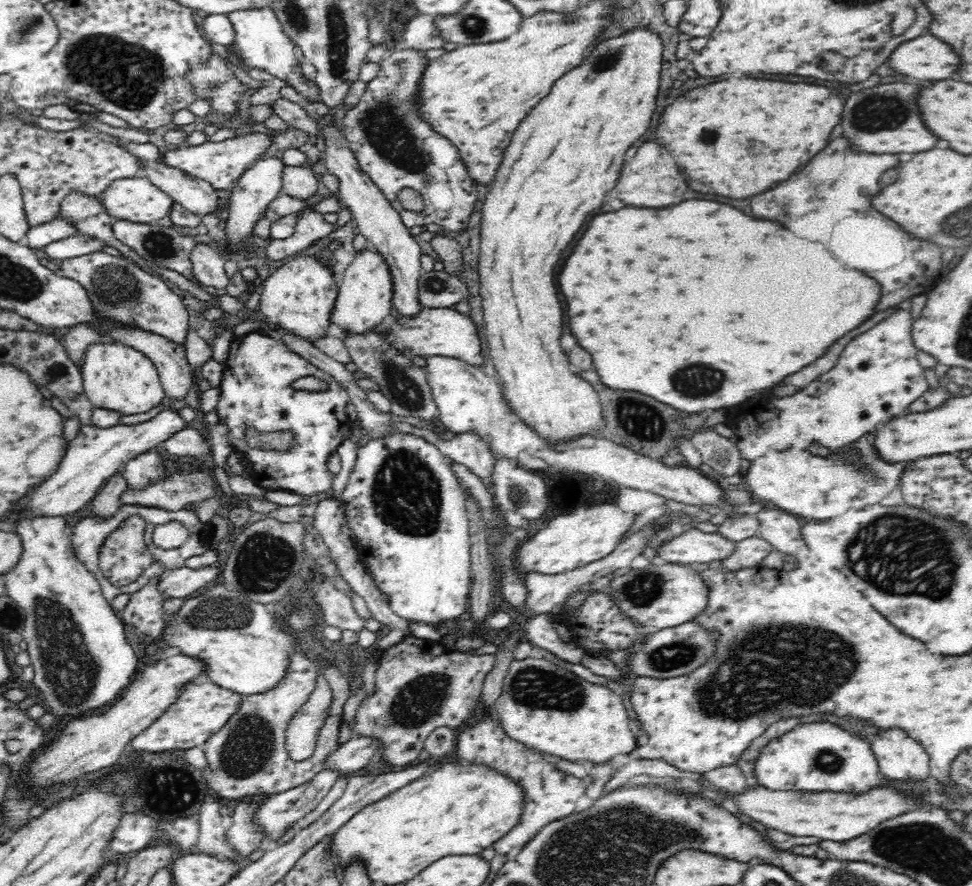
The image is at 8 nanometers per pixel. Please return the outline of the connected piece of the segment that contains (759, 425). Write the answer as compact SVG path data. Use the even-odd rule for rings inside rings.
M898 309L876 326L854 337L844 347L836 366L821 374L813 384L806 385L790 396L773 397L768 393L768 400L754 398L754 402L744 402L738 406L726 408L725 425L733 430L730 437L736 442L743 459L753 461L768 454L774 449L785 449L789 446L804 448L840 448L846 442L857 439L866 432L876 432L888 420L898 416L914 399L920 398L928 388L924 375L925 369L918 361L918 347L914 343L913 327L915 320L908 310Z

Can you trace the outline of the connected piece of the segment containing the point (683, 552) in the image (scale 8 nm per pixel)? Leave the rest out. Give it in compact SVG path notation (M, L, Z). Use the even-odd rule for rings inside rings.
M691 528L678 538L672 538L670 542L662 544L660 550L660 562L698 564L710 564L724 561L732 556L738 548L738 541L726 538L716 533L706 533Z

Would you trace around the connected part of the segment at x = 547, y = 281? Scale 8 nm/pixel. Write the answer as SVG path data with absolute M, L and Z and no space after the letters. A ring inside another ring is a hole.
M634 30L622 36L614 36L612 40L597 42L600 44L598 50L592 52L592 56L586 60L586 66L582 66L582 70L574 70L574 74L566 74L566 78L562 78L562 82L558 82L554 86L554 90L550 92L550 98L546 98L546 102L542 102L542 106L538 106L538 110L534 110L534 114L530 114L530 118L524 118L522 126L518 126L518 134L514 134L511 138L508 148L506 148L504 156L498 165L494 182L490 185L490 190L485 196L482 207L482 219L480 222L480 238L478 239L477 249L478 255L478 272L480 275L480 295L482 297L482 311L484 312L484 322L486 323L486 340L488 340L488 352L494 362L495 371L498 372L500 380L502 380L501 393L507 402L507 408L511 410L511 414L522 420L522 423L538 434L547 446L556 448L558 444L568 444L568 442L578 441L583 437L594 437L599 431L606 429L606 418L602 412L602 402L598 398L598 392L594 390L594 386L584 380L582 376L578 376L576 372L572 372L570 368L570 360L562 348L562 334L564 334L564 304L560 304L560 290L556 288L556 274L558 268L564 260L564 254L568 252L568 246L574 242L574 238L580 234L578 230L584 228L588 216L596 212L602 206L602 198L608 194L608 190L612 190L618 182L620 170L622 170L622 158L626 154L626 150L636 144L644 134L646 126L650 126L650 118L652 112L656 108L656 96L658 96L658 80L660 80L660 62L662 62L663 46L661 40L653 33L647 30Z

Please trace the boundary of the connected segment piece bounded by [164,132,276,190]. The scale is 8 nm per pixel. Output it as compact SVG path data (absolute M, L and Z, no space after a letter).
M250 132L244 136L236 136L222 142L208 142L198 146L180 146L177 149L170 148L164 153L164 161L168 165L178 167L206 182L209 182L215 189L231 190L234 182L241 174L255 163L272 144L276 136L270 132Z

